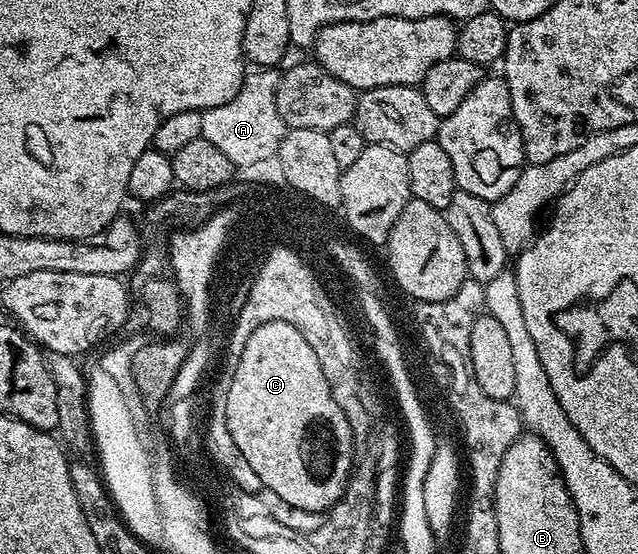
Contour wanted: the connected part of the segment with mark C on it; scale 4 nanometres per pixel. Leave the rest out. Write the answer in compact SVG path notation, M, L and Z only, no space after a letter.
M271 321L258 326L258 330L250 335L230 384L226 422L235 445L249 462L259 483L288 502L290 508L300 508L305 514L320 514L339 502L345 494L354 469L351 424L332 397L312 344L294 325Z

